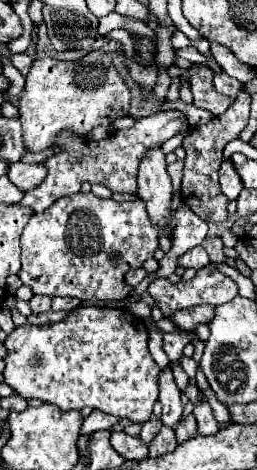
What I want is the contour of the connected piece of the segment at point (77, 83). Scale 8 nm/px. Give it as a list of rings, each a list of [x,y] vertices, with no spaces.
[[[94,49],[78,61],[42,57],[32,61],[18,109],[28,151],[44,151],[54,145],[62,131],[86,137],[94,127],[110,127],[114,119],[130,115],[130,89],[120,77],[112,55],[102,49]]]

